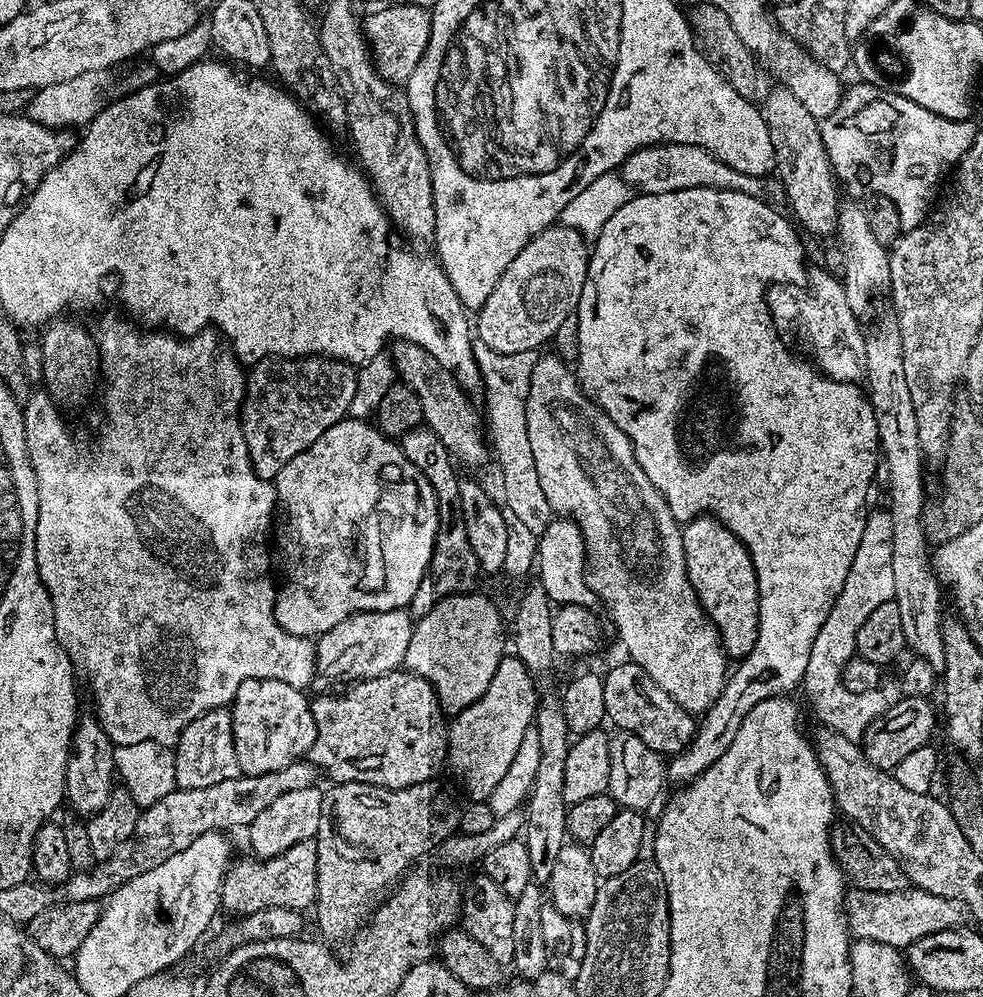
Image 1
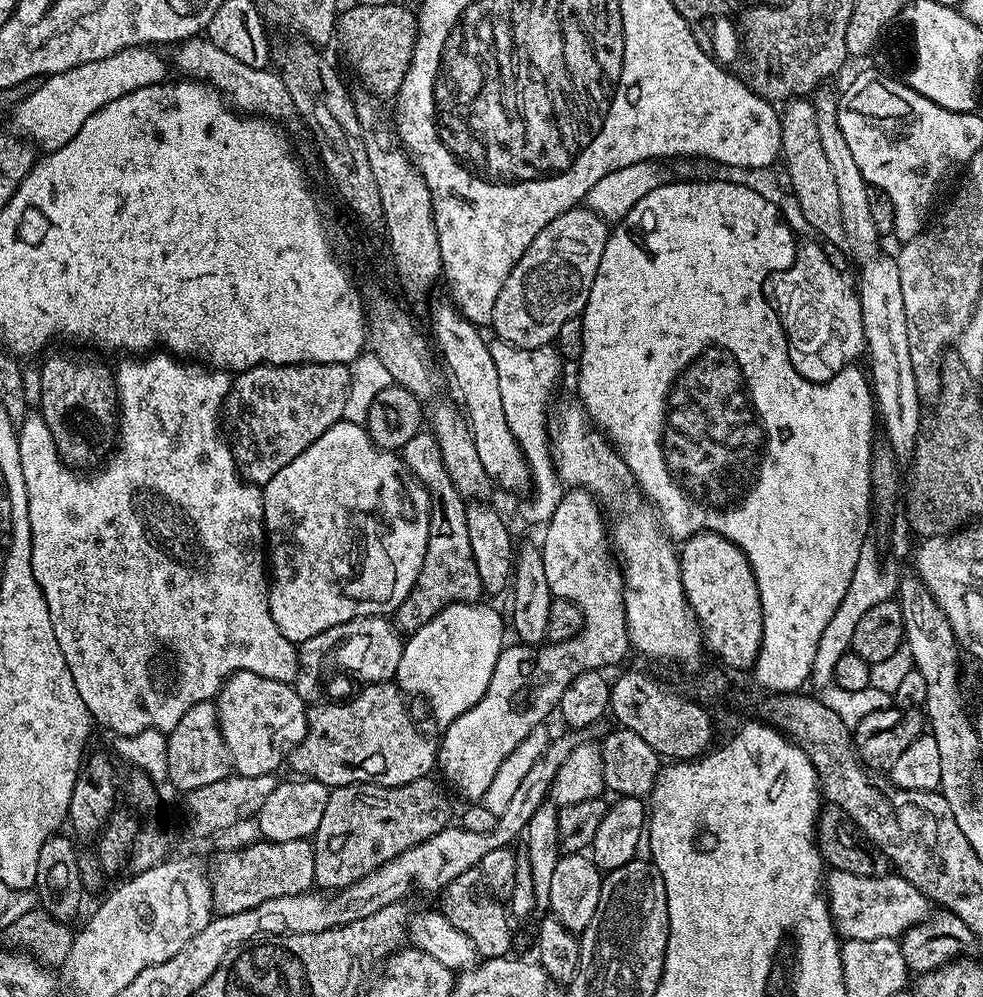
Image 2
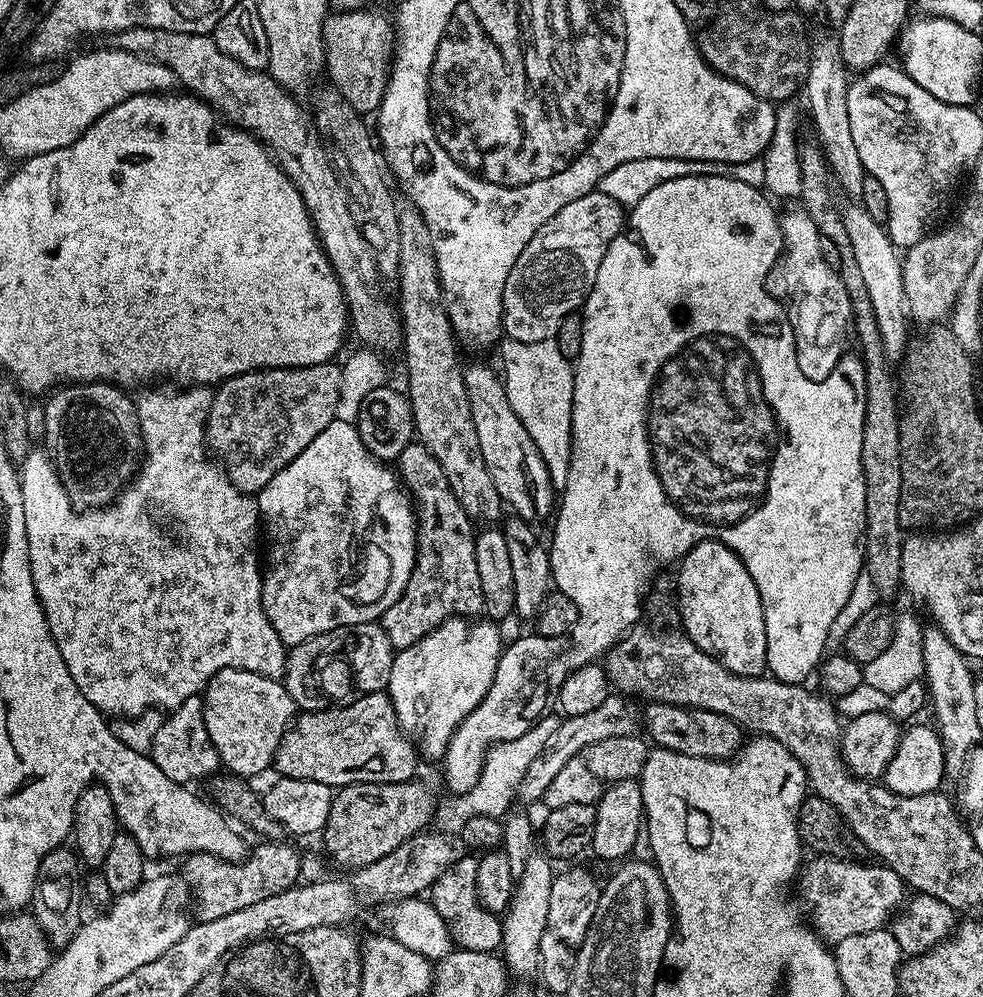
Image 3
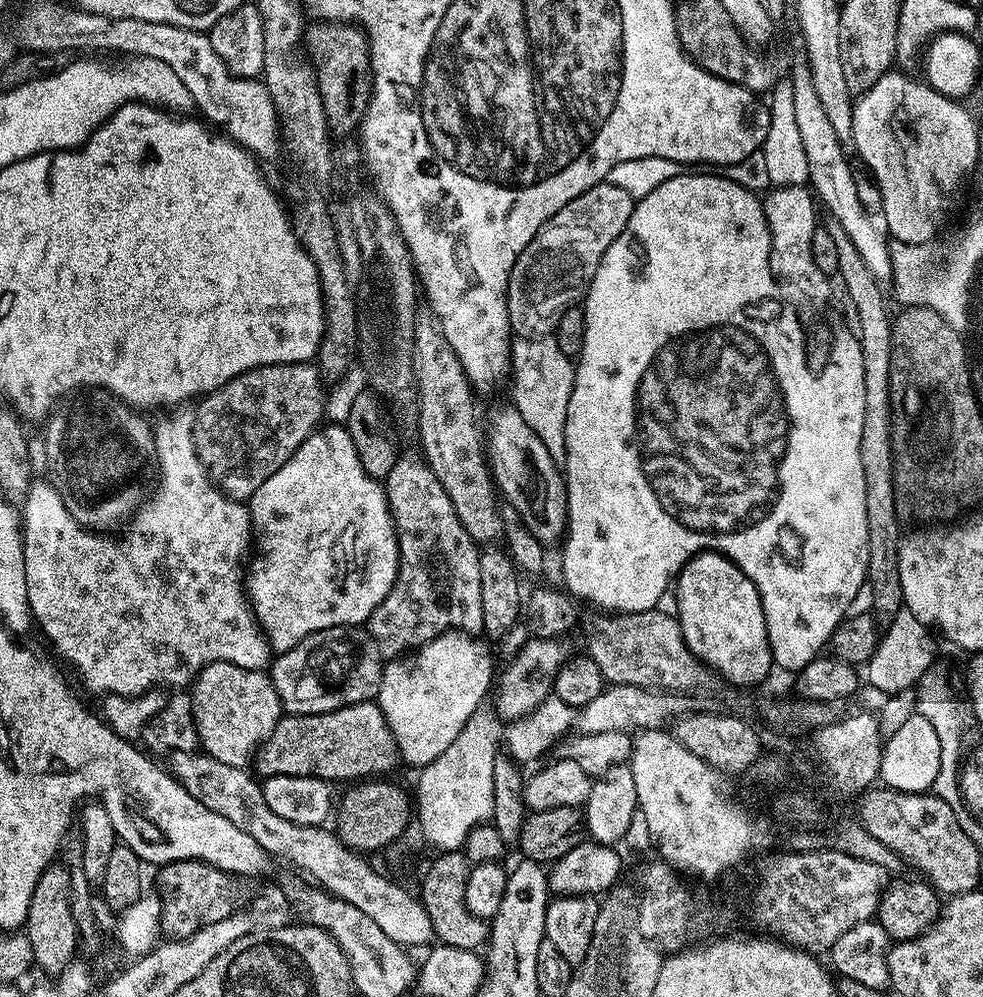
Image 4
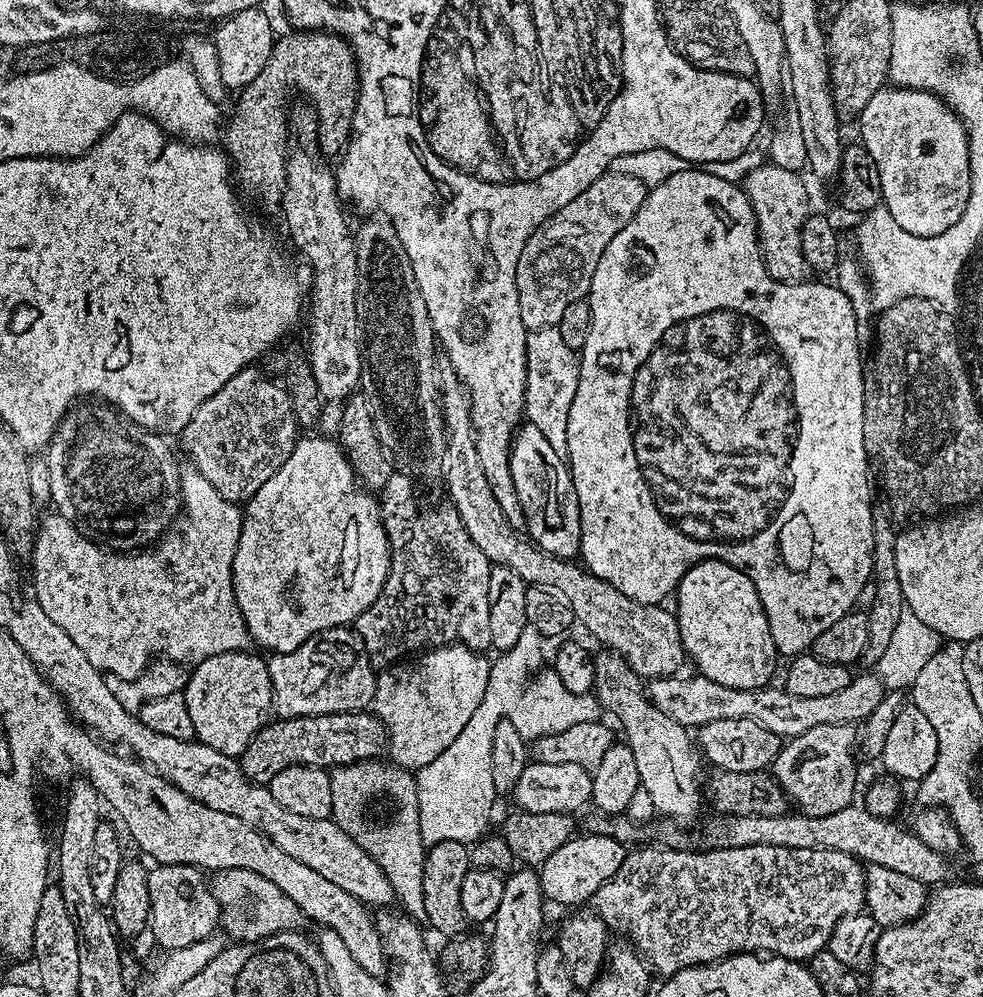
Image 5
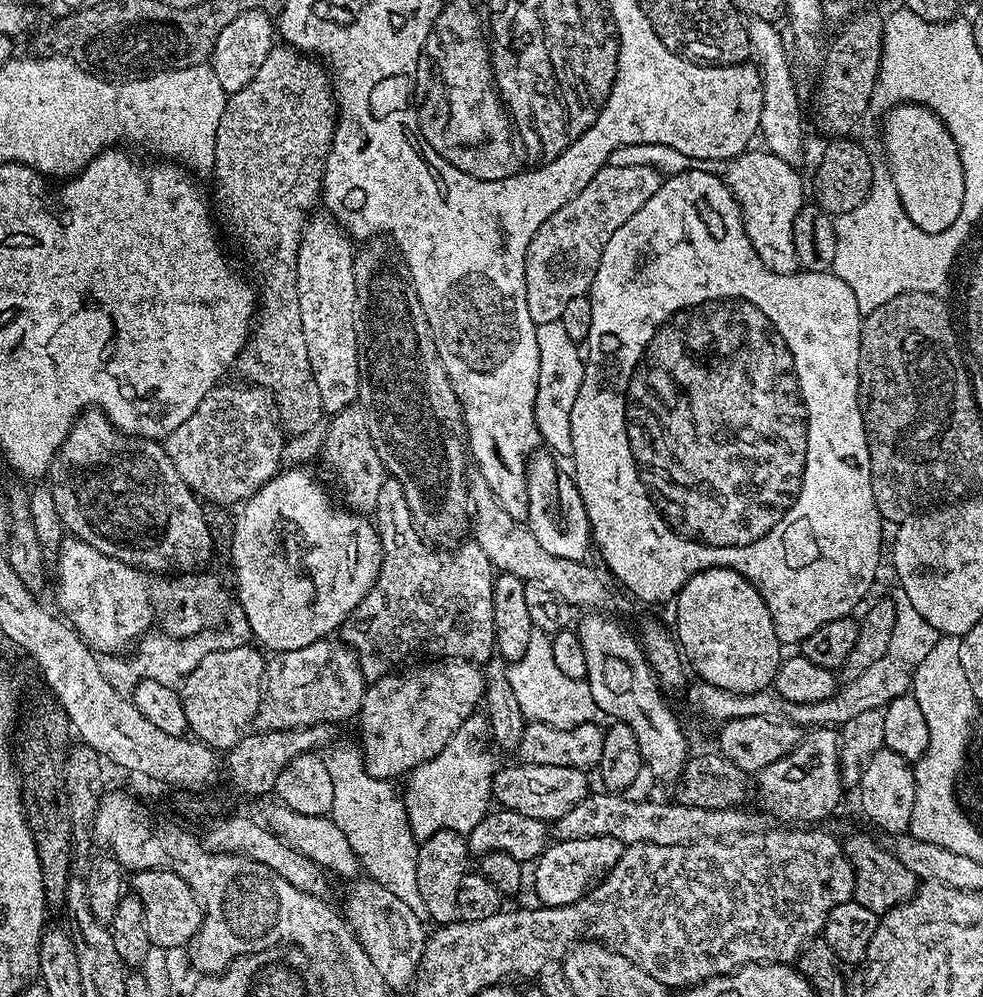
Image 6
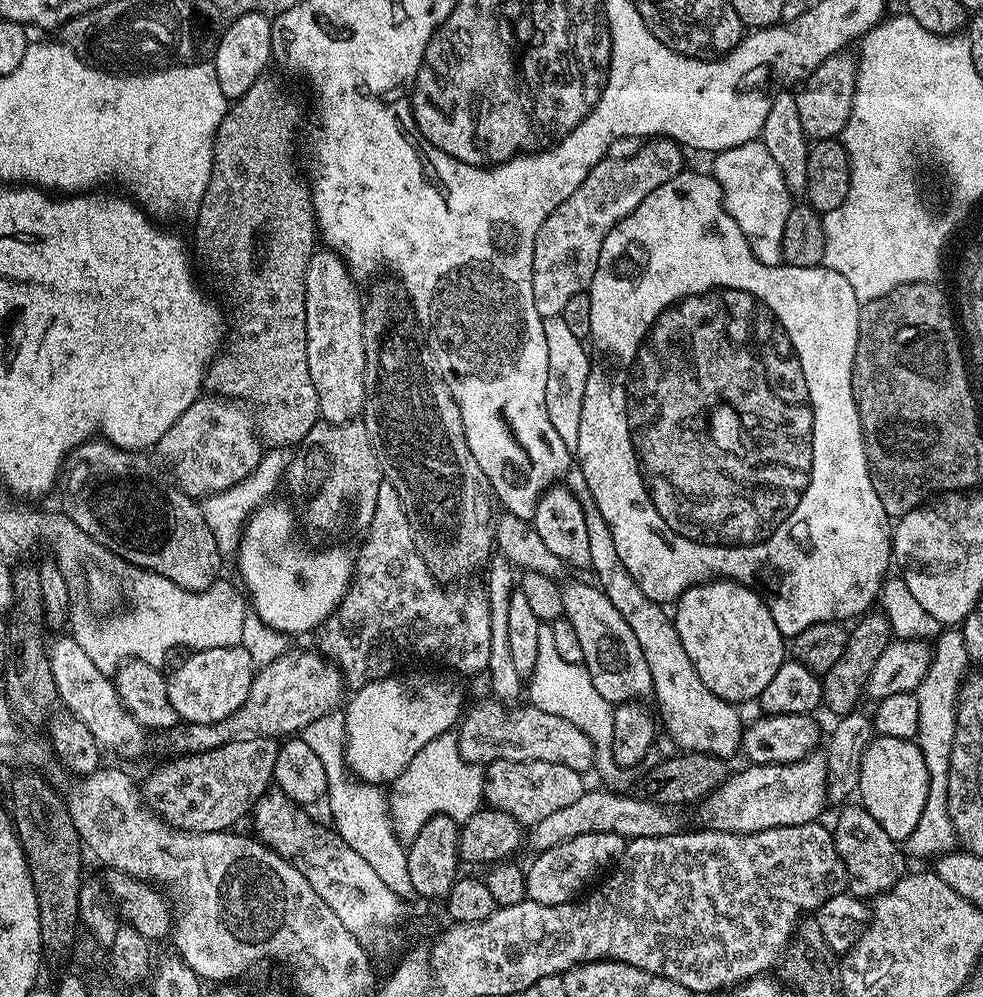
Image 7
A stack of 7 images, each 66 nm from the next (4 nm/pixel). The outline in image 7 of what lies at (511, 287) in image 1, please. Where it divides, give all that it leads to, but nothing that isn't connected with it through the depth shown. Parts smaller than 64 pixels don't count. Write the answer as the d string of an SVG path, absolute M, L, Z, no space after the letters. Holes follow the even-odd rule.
M652 138L644 142L638 154L625 161L603 159L586 174L586 182L542 222L542 230L534 238L534 306L538 306L538 314L545 318L558 316L566 310L566 302L574 298L574 294L587 292L594 278L594 270L598 270L598 254L602 254L602 242L606 242L606 234L614 230L622 218L626 218L641 204L647 196L654 194L658 186L666 186L670 178L674 178L685 167L681 145L667 138Z

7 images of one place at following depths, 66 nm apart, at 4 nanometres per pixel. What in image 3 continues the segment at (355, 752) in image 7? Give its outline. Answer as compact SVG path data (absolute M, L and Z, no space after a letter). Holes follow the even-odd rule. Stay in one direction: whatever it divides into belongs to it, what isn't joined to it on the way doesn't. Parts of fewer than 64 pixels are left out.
M453 618L442 622L426 638L414 642L414 646L399 649L393 655L390 682L386 689L396 711L400 728L415 743L417 753L428 760L439 761L458 726L486 698L490 682L494 682L494 670L502 655L500 632L488 618Z

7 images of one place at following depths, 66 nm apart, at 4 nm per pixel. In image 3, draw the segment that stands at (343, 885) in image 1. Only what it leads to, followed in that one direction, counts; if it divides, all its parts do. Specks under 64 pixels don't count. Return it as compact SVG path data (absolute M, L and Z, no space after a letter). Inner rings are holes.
M413 778L397 784L347 784L339 789L332 797L330 814L322 833L329 858L348 868L347 870L365 868L378 862L378 858L386 858L390 850L398 850L398 846L402 846L402 842L406 842L411 836L425 831L431 825L428 823L437 815L438 803L436 804L435 794L418 781L419 779Z

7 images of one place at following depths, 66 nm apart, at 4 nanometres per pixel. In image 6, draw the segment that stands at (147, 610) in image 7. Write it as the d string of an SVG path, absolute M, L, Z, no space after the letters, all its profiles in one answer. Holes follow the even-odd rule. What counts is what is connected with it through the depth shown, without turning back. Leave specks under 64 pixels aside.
M240 603L232 604L232 609L224 616L224 632L212 632L205 630L195 636L174 637L167 634L152 636L148 634L139 641L140 653L127 664L112 654L104 654L99 657L100 669L104 671L107 680L121 690L131 689L139 680L153 680L162 684L179 685L185 676L206 658L206 654L218 650L234 650L243 648L252 640L250 622L246 622L246 614Z

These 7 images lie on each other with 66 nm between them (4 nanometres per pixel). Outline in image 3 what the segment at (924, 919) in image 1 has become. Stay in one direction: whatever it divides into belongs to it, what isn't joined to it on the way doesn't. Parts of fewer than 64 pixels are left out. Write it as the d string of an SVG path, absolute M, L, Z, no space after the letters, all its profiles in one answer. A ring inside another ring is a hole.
M817 855L812 859L816 860L810 861L809 864L807 861L798 876L801 896L799 899L809 909L818 908L820 922L824 922L824 918L826 918L836 924L836 920L838 920L838 938L850 938L850 934L866 934L866 930L878 930L885 927L906 899L906 885L890 867L881 866L879 863L876 863L877 865L856 864L860 862L855 859L839 860L833 856Z

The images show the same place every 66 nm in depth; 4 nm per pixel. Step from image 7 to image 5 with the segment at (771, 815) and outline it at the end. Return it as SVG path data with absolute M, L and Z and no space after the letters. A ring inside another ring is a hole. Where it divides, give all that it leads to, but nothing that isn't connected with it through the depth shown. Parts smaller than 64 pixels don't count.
M854 724L814 726L806 734L791 737L781 747L770 772L789 801L806 816L834 814L854 803L858 761L858 728Z

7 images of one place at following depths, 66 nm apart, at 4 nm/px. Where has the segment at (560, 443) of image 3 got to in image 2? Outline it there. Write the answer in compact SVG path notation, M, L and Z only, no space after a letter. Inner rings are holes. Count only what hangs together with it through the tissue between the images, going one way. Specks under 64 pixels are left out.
M493 339L488 349L498 372L498 391L506 422L510 426L510 434L514 434L532 475L532 501L525 506L524 516L530 523L544 526L554 514L554 510L558 510L562 495L562 481L556 471L556 461L552 458L550 443L550 405L553 403L552 391L560 380L562 357L552 344L543 344L541 348L519 348L507 344L505 340Z

